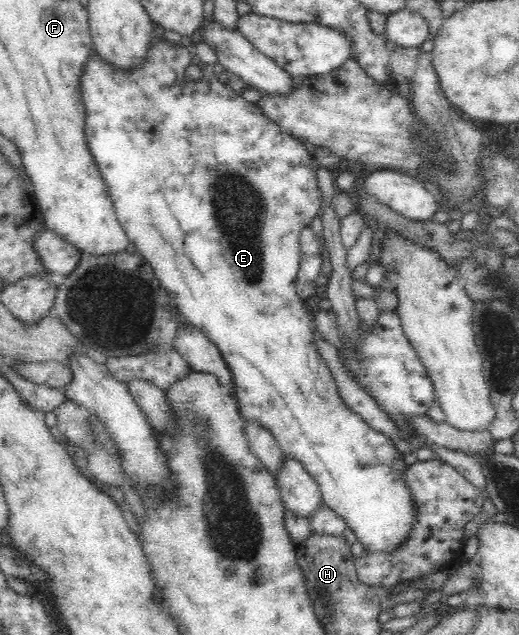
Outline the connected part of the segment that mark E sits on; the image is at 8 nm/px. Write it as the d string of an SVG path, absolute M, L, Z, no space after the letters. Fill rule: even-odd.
M155 37L151 40L147 59L139 66L139 69L134 69L129 73L110 67L98 55L93 54L87 62L87 69L84 69L81 76L81 95L86 111L84 135L113 200L115 215L129 238L129 242L134 243L136 252L143 255L148 261L160 286L164 287L164 290L167 290L172 297L178 312L218 347L233 377L232 396L237 401L238 412L243 421L258 422L273 435L285 457L292 457L296 462L304 465L304 469L319 484L323 505L344 519L346 526L354 533L364 551L395 553L415 527L418 515L418 507L412 497L411 488L408 488L407 481L404 480L405 470L409 464L403 460L401 452L396 449L393 438L370 428L360 415L356 415L342 401L330 368L320 356L319 348L315 343L313 311L310 311L305 302L297 295L295 284L301 255L300 232L304 227L310 226L312 220L319 216L323 203L316 180L316 170L318 170L316 160L310 156L304 143L280 131L276 123L266 119L266 115L256 108L256 103L249 103L241 94L224 86L222 81L216 77L213 65L201 61L198 55L190 49L180 47L180 45L174 47L167 41L158 41L158 38ZM190 64L196 64L201 68L202 78L188 81L184 77L184 70Z

